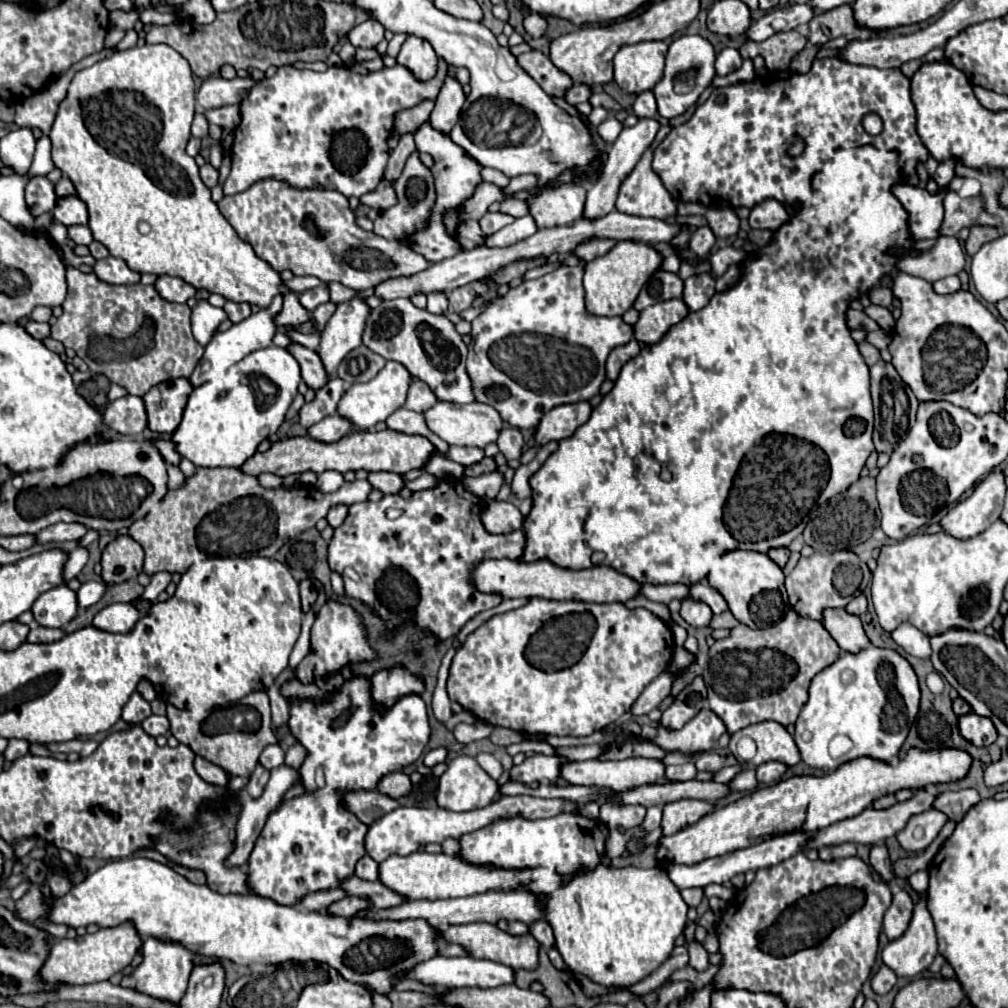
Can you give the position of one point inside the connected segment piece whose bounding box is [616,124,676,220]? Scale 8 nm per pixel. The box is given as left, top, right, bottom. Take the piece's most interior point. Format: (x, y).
(642, 193)

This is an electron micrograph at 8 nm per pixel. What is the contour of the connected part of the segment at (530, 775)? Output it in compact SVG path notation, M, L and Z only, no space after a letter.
M536 754L536 756L526 758L520 766L512 766L510 780L518 780L518 782L524 782L524 784L548 780L548 782L560 784L560 770L568 762L570 760L566 756Z

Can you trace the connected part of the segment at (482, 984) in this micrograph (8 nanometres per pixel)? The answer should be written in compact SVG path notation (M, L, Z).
M432 958L430 962L422 962L418 970L410 970L410 974L402 974L402 978L414 978L424 984L440 984L444 988L496 988L504 984L516 982L516 970L498 962L478 960L478 958Z

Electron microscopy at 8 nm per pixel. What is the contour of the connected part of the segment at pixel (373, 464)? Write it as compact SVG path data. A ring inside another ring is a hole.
M382 430L382 432L350 432L338 442L326 444L314 438L286 438L280 442L274 442L268 452L256 452L254 458L246 460L244 470L246 474L262 474L262 472L272 472L278 476L290 476L290 474L302 474L306 470L312 470L316 474L322 474L324 470L336 470L340 474L348 470L366 470L366 472L396 472L396 474L406 474L410 470L424 468L430 458L434 456L436 446L424 438L424 436L410 436L402 434L396 430Z

